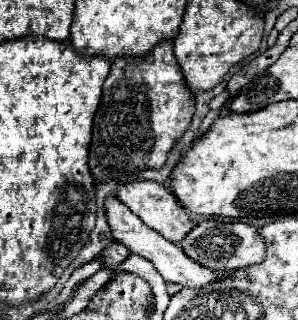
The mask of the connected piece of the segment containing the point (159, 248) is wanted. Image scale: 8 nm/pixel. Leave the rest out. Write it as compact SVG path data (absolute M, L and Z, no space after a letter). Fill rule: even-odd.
M115 196L105 198L105 218L107 218L107 224L111 226L113 238L117 242L121 242L123 246L127 246L131 252L147 258L167 282L177 282L177 284L183 284L189 288L201 288L213 280L229 278L229 274L209 272L209 268L201 268L201 264L187 260L187 256L183 254L183 250L177 244L169 242L159 232L153 232L149 226L145 226L143 220L139 216L133 216L133 212L129 212L129 208L125 208L125 204L121 204L121 200L117 200Z

